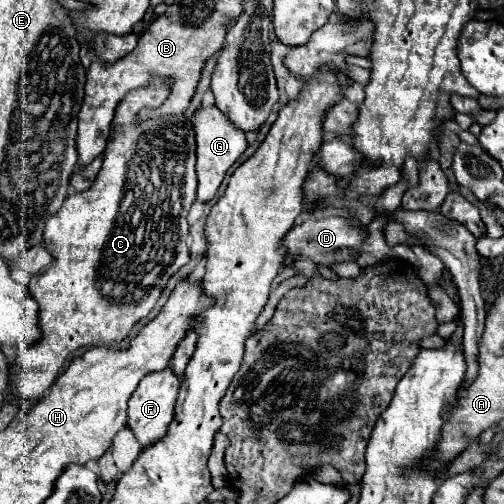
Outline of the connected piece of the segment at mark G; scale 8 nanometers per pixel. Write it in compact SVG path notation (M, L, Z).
M214 106L208 108L200 108L194 114L194 130L196 130L196 174L198 174L198 192L196 192L196 200L200 202L208 202L216 196L224 174L228 172L228 168L244 154L246 150L246 136L242 130L238 130L234 124L228 124L226 116L222 116L222 112Z

